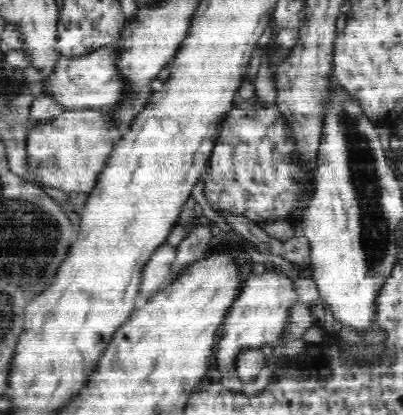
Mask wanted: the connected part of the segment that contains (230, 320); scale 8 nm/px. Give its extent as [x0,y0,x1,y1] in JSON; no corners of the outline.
[214,268,321,376]

